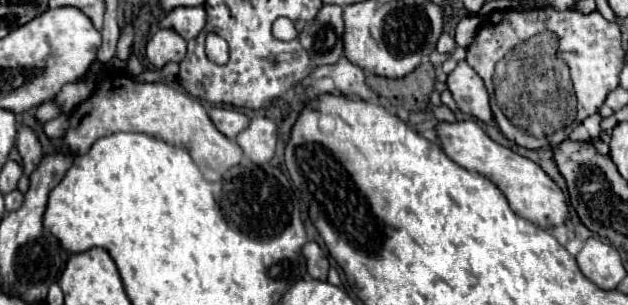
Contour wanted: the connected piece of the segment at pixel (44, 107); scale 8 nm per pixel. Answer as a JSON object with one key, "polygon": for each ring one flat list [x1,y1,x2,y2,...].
{"polygon":[[53,100,41,104,41,106,37,108,37,112,35,112,35,118,37,118,39,122,49,122,49,120,53,120,55,116,59,116,59,110,53,106]]}

